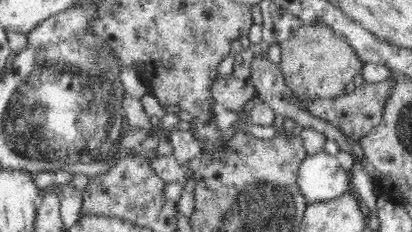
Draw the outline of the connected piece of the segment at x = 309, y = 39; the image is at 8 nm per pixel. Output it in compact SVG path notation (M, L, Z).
M321 24L300 26L279 44L282 50L279 66L284 84L291 90L294 102L305 108L314 100L334 102L346 94L344 87L360 74L364 65L352 53L344 37L336 35Z

